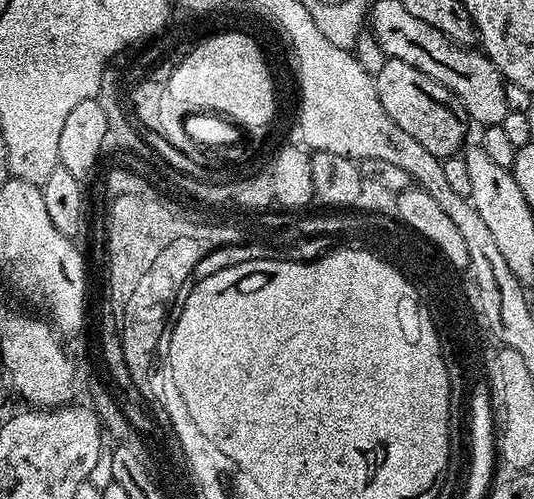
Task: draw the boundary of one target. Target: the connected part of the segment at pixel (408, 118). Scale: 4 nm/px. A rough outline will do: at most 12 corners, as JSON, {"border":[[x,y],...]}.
{"border":[[407,61],[375,71],[403,133],[448,159],[466,146],[457,98]]}

